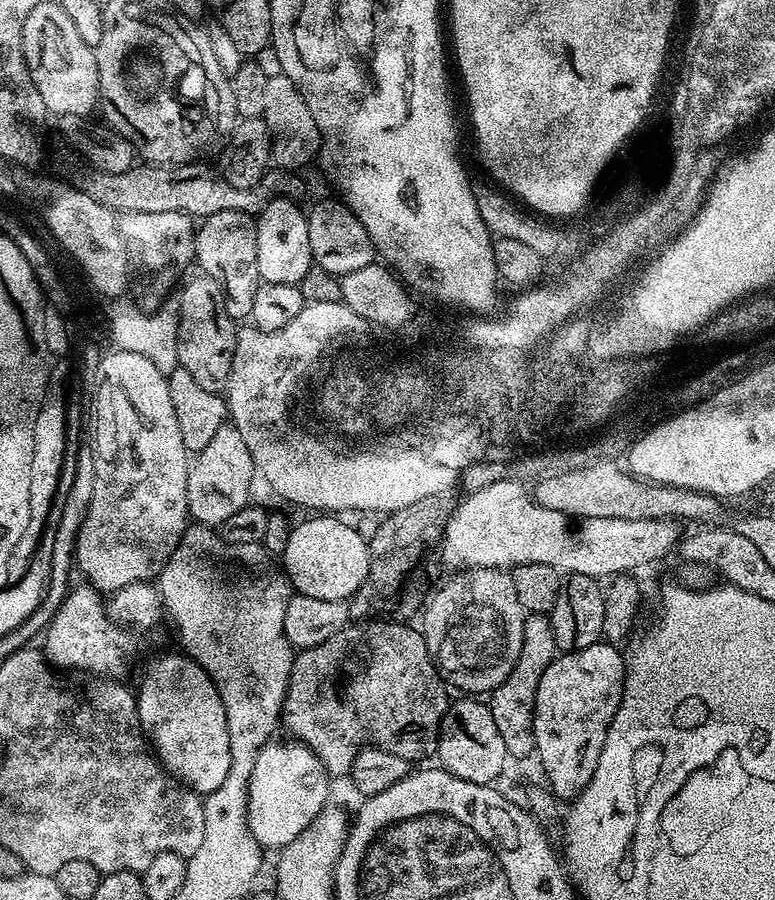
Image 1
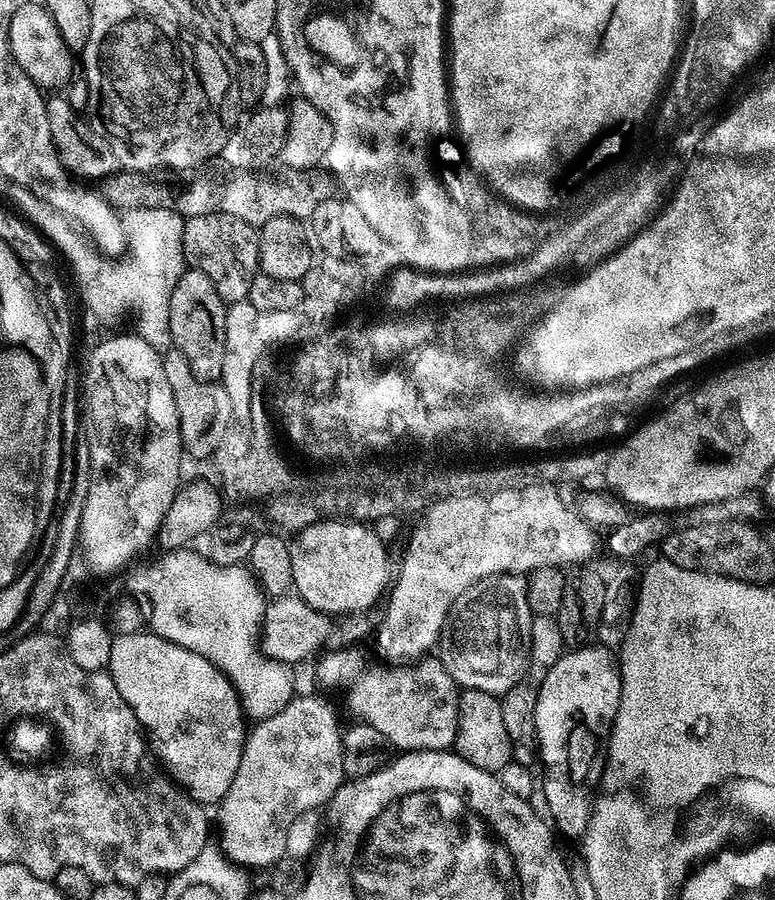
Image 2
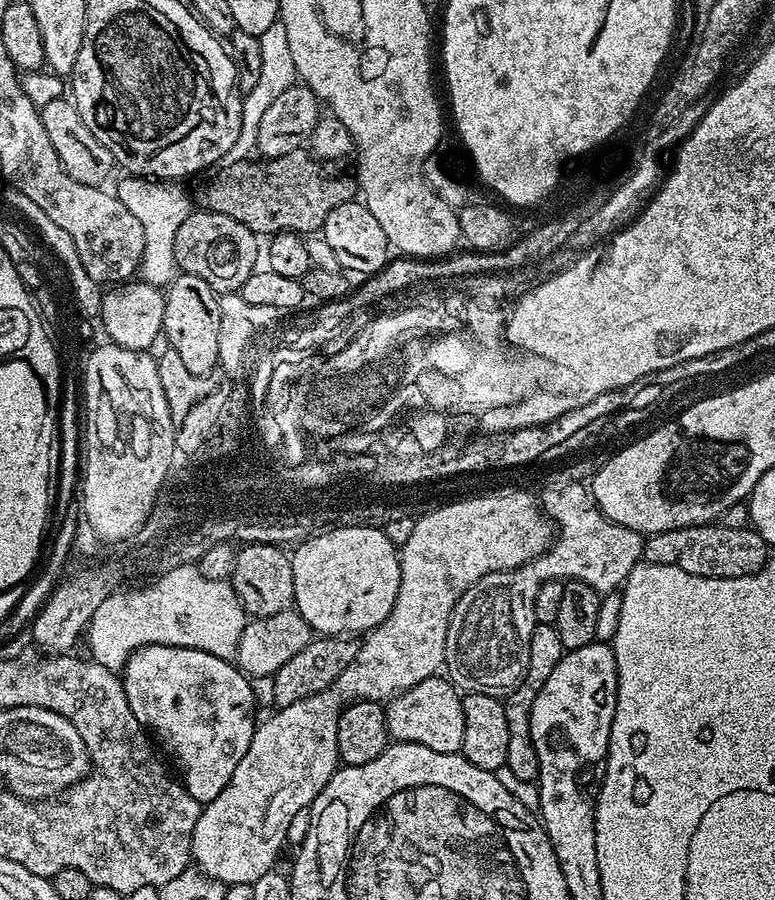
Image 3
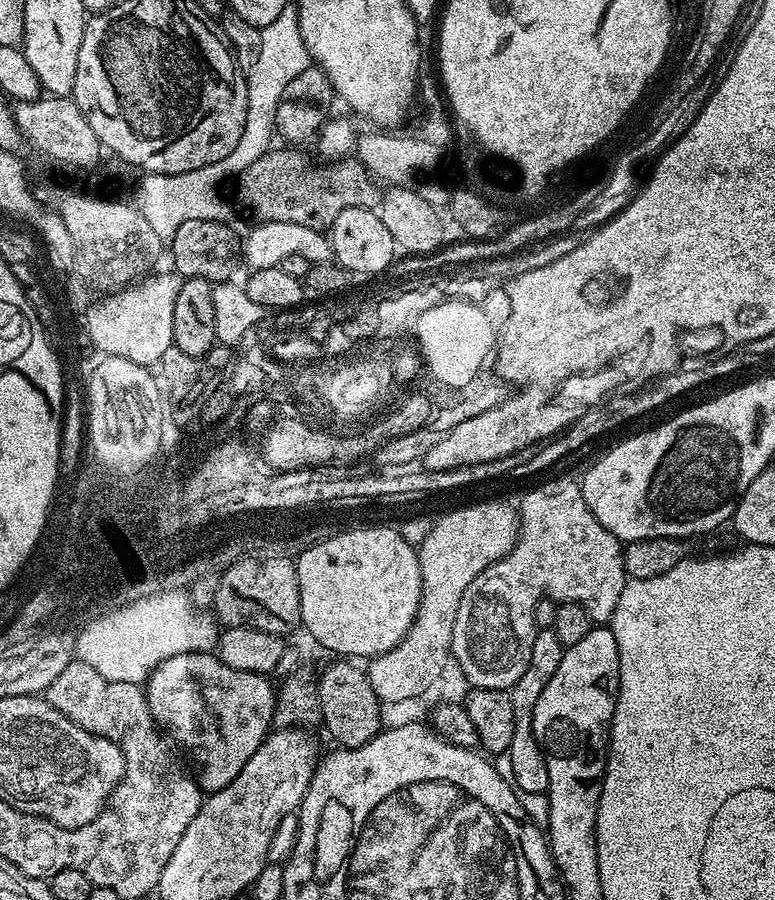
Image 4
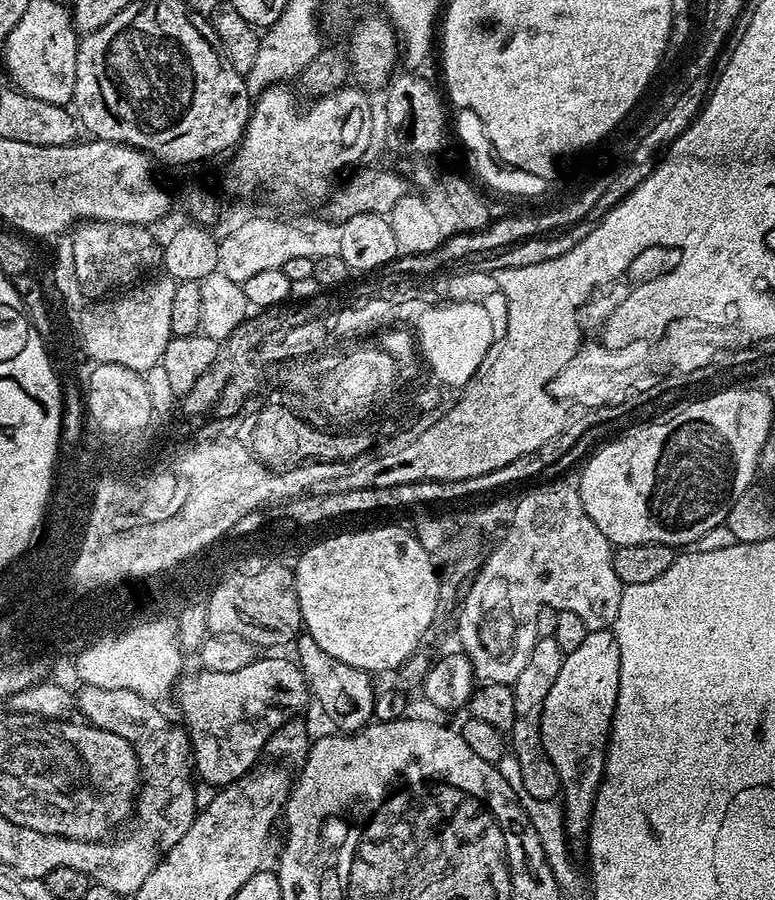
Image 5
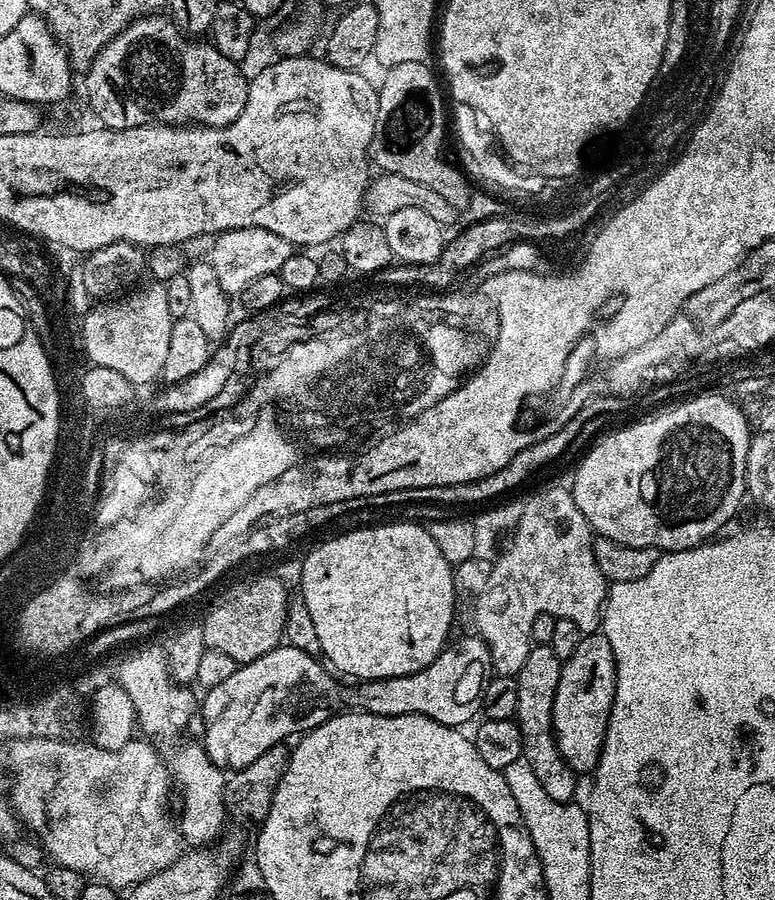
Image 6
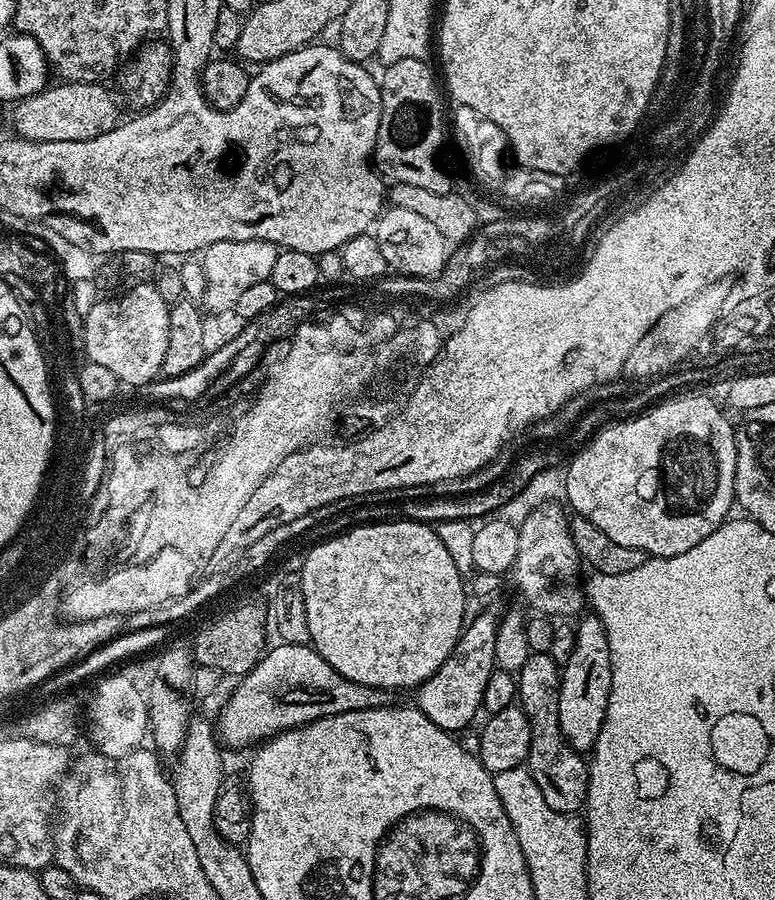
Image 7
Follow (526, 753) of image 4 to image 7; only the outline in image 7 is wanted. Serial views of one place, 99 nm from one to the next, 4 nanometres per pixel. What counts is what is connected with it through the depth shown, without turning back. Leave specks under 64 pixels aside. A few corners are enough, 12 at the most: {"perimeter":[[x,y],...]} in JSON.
{"perimeter":[[529,654],[518,707],[528,773],[550,810],[588,803],[588,764],[558,722],[561,665]]}

